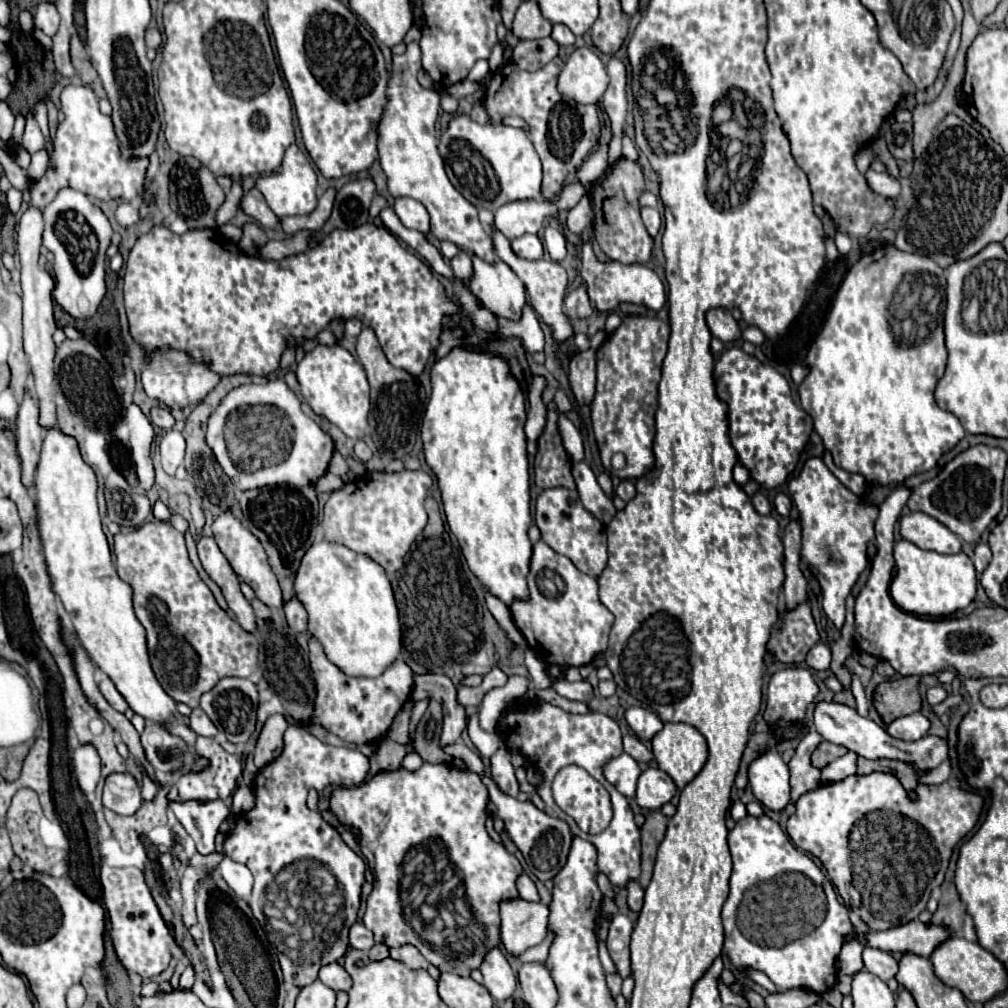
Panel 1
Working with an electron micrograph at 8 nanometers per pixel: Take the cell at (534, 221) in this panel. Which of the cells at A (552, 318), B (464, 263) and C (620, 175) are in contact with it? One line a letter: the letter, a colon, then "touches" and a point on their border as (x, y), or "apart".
A: touches (502, 233)
B: apart
C: apart

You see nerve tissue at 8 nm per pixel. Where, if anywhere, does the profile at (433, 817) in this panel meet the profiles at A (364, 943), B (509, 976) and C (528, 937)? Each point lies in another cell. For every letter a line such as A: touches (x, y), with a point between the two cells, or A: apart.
A: touches (370, 930)
B: touches (486, 953)
C: touches (500, 917)

